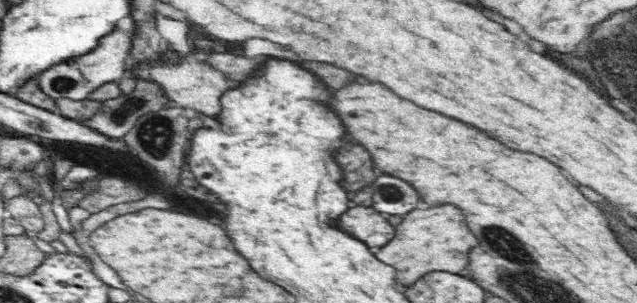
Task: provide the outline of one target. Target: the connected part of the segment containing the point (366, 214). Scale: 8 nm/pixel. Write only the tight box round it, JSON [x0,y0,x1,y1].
[340,206,394,247]

